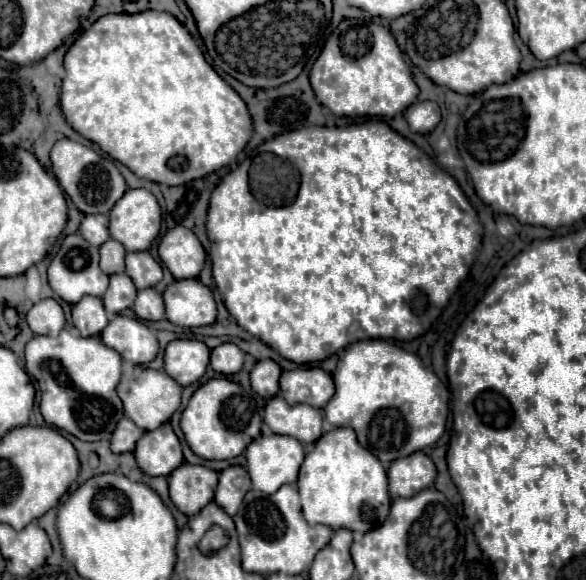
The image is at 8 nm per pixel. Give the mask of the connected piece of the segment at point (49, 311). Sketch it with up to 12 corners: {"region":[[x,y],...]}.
{"region":[[52,298],[26,314],[34,334],[58,336],[66,326],[64,310]]}

